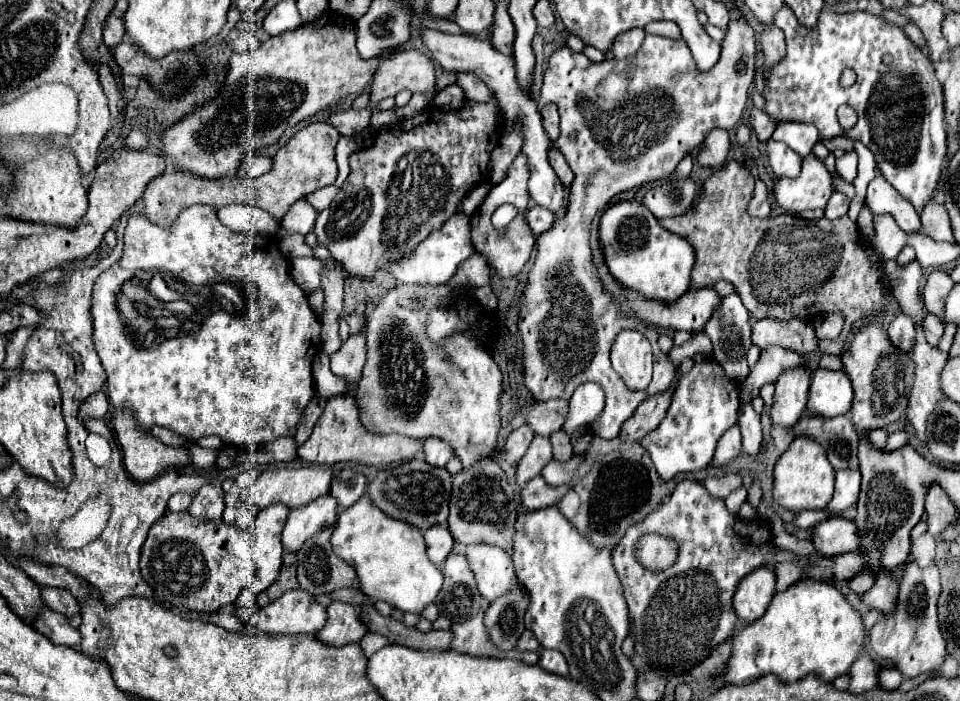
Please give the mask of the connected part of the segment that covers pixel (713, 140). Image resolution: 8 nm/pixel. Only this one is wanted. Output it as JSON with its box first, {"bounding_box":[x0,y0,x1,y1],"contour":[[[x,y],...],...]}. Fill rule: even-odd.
{"bounding_box":[698,129,730,168],"contour":[[[714,129],[704,139],[700,153],[698,153],[698,161],[703,167],[719,168],[728,161],[728,151],[730,151],[728,131]]]}

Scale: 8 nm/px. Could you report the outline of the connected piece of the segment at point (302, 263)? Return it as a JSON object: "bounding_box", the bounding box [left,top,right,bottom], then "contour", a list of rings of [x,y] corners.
{"bounding_box":[292,259,340,293],"contour":[[[292,259],[292,277],[294,281],[306,291],[312,293],[320,287],[320,271],[322,267],[340,267],[334,259],[328,261],[320,261],[320,259]]]}

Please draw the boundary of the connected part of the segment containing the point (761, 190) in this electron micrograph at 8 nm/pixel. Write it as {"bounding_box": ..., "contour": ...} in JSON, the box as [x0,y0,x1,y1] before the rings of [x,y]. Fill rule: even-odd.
{"bounding_box":[748,179,772,217],"contour":[[[758,179],[756,187],[754,187],[754,199],[748,205],[748,213],[754,215],[754,217],[768,217],[770,211],[772,211],[772,203],[770,203],[770,195],[768,195],[766,183]]]}

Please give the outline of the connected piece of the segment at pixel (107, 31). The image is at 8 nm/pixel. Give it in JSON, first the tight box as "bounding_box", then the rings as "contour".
{"bounding_box":[102,15,124,49],"contour":[[[110,15],[108,21],[104,23],[104,33],[102,33],[104,45],[112,49],[112,47],[116,47],[122,41],[122,37],[124,37],[124,23],[122,23],[122,19]]]}

